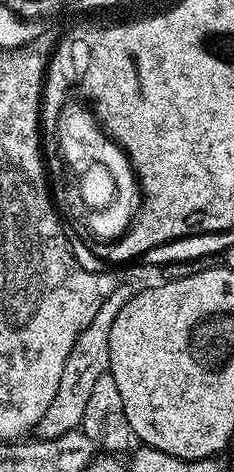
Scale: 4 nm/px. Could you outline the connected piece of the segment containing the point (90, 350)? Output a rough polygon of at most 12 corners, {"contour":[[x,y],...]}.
{"contour":[[115,285],[76,336],[36,434],[81,427],[92,387],[110,368],[108,336],[135,287]]}

